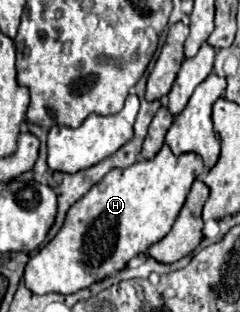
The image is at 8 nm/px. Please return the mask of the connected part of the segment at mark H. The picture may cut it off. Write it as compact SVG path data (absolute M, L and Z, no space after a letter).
M168 145L154 159L138 161L126 169L112 169L68 209L58 235L28 261L24 271L26 287L36 295L70 295L118 273L132 257L146 253L150 245L168 235L192 183L202 173L204 163L196 153L176 157Z

